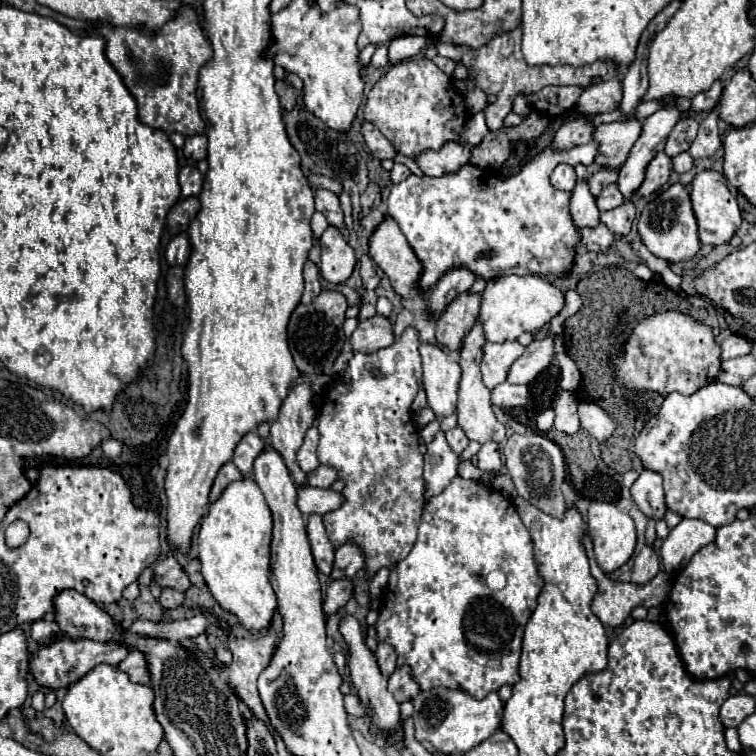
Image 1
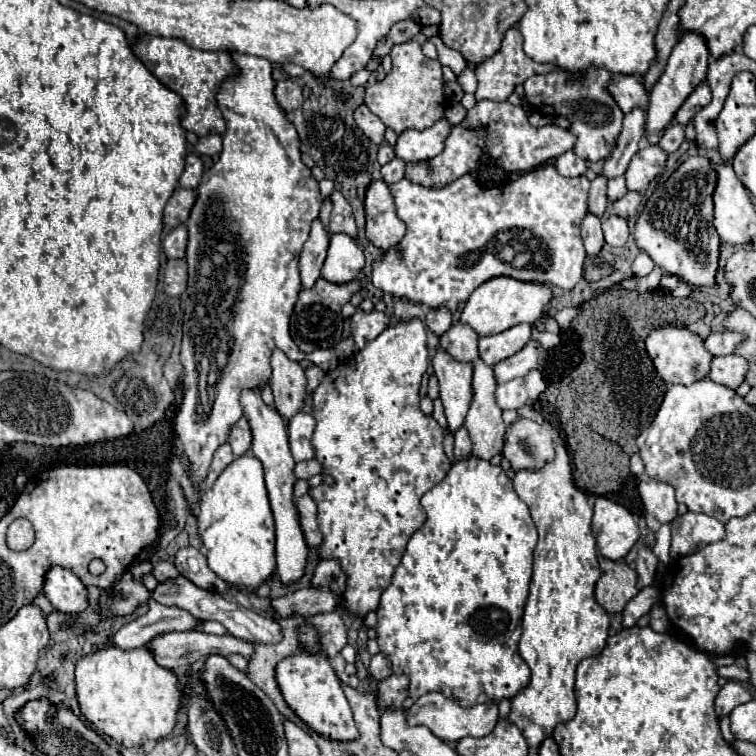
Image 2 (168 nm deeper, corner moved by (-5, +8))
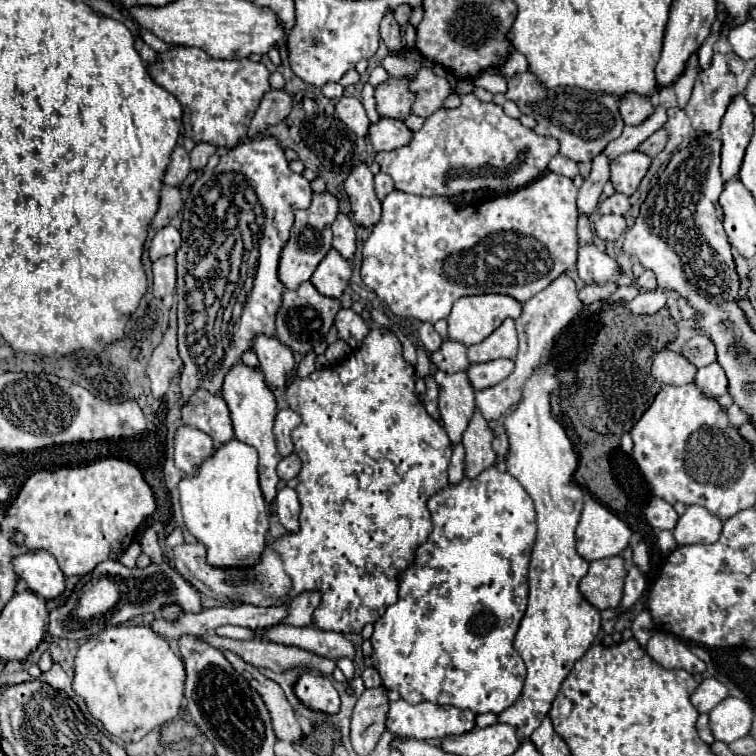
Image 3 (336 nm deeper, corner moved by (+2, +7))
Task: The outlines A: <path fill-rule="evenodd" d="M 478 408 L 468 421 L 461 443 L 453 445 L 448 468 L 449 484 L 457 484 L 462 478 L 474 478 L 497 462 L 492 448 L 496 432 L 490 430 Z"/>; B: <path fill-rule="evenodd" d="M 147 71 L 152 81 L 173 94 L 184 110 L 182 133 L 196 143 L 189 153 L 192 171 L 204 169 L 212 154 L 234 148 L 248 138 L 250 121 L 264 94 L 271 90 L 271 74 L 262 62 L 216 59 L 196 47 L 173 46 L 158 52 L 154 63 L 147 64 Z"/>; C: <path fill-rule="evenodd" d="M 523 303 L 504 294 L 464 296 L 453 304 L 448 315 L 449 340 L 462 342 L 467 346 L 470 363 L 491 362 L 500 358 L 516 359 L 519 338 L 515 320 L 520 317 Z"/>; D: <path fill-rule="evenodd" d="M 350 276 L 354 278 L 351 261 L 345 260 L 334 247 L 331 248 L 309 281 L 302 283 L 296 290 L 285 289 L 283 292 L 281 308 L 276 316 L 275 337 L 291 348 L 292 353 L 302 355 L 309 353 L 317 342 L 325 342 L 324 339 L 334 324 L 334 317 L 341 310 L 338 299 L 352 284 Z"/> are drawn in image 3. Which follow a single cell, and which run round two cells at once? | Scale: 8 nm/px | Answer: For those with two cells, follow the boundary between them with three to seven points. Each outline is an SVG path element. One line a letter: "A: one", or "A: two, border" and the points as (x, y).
A: two, border (461, 442), (464, 449), (463, 473), (465, 476)
B: two, border (196, 143), (198, 141), (207, 141), (213, 143), (221, 150)
C: two, border (514, 320), (506, 317), (479, 342), (467, 346)
D: two, border (308, 281), (322, 294), (338, 298)

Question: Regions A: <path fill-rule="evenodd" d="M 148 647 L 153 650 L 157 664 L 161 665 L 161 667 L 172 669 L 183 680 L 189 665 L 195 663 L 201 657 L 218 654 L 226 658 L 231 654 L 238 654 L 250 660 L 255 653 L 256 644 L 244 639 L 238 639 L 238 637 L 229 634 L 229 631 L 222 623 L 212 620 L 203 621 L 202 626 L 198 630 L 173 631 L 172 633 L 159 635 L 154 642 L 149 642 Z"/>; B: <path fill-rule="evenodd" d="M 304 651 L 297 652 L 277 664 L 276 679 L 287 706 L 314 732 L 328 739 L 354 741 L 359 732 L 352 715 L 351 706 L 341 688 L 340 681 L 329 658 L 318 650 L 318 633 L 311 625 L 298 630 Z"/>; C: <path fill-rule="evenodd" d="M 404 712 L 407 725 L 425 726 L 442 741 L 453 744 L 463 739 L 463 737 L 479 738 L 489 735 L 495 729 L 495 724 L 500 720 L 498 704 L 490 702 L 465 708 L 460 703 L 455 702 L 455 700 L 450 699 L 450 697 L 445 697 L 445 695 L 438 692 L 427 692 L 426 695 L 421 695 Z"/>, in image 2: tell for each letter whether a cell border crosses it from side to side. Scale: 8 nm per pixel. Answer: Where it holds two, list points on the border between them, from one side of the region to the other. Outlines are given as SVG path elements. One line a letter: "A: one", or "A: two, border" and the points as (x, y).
A: two, border (198, 630), (220, 635), (228, 634)
B: one
C: one

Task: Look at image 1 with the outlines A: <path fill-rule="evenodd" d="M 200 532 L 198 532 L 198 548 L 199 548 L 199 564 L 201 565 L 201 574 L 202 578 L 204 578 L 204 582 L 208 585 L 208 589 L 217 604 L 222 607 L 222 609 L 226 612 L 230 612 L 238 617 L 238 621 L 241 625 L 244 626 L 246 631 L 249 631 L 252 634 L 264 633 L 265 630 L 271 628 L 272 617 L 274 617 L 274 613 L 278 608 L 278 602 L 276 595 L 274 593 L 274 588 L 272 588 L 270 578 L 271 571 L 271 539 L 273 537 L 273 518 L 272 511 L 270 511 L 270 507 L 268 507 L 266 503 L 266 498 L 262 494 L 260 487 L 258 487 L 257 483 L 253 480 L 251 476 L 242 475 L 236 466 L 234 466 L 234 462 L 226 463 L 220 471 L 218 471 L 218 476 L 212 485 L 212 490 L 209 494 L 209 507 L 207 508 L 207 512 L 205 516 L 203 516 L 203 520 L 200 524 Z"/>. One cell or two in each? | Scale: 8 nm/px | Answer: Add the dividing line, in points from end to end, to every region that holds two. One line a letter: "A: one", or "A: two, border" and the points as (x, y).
A: two, border (245, 478), (232, 482), (214, 502), (209, 504)

